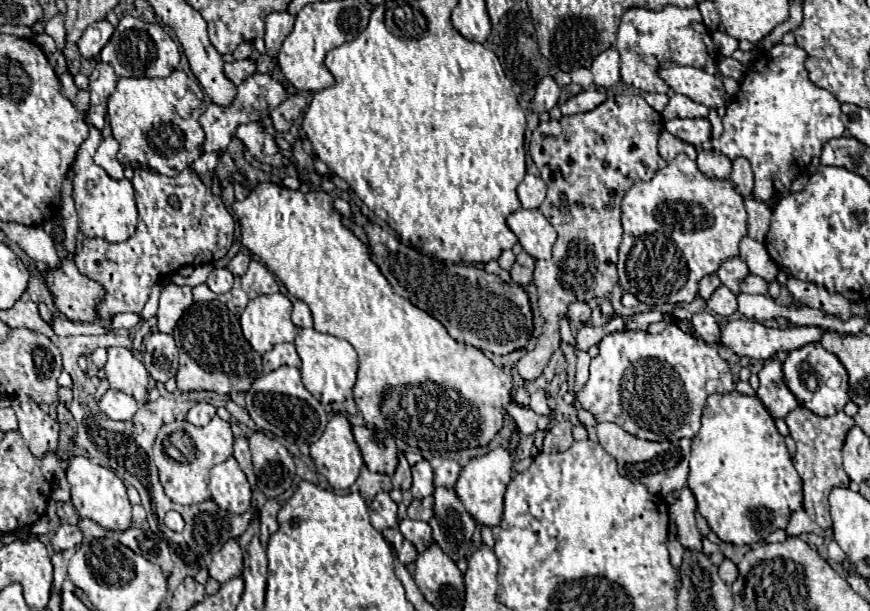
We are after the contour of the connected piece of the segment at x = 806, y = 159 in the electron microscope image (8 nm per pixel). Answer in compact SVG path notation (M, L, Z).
M784 43L764 53L744 75L736 101L728 105L722 119L722 137L702 145L702 149L716 149L730 159L744 155L754 171L754 195L762 201L788 189L792 179L820 155L824 141L844 133L840 121L842 103L810 81L804 67L806 57L808 53L798 45Z

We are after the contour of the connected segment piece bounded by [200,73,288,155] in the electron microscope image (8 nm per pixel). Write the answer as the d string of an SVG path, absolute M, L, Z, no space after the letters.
M254 73L250 79L246 79L238 87L238 95L236 95L236 99L234 99L234 103L230 107L220 107L220 105L214 105L214 103L208 105L206 113L200 117L200 125L202 125L204 133L206 133L206 141L204 141L204 145L200 145L200 151L202 153L218 153L218 155L222 155L222 153L226 152L234 136L236 125L250 123L250 121L260 123L260 117L268 117L270 111L274 107L278 107L286 97L288 97L288 91L284 89L284 85L278 79L274 79L270 75Z

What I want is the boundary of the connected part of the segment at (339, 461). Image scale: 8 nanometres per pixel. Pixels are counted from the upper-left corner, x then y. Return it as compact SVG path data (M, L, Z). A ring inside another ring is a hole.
M334 415L328 421L322 437L310 445L310 455L316 469L334 489L350 487L364 466L362 453L356 445L352 425L346 415Z

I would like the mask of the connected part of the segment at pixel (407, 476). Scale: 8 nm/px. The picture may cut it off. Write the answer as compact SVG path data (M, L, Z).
M400 453L398 455L398 469L396 469L396 473L392 475L392 485L396 487L396 489L410 489L410 485L412 485L412 467L410 467L410 463L406 461L406 457L404 457L404 453Z

